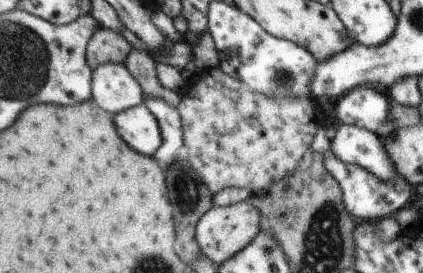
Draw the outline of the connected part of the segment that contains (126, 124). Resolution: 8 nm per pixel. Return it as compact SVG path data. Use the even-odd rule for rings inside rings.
M134 106L115 114L113 118L119 126L119 134L123 134L123 138L135 146L135 150L147 156L157 152L162 143L161 131L157 119L147 106Z

